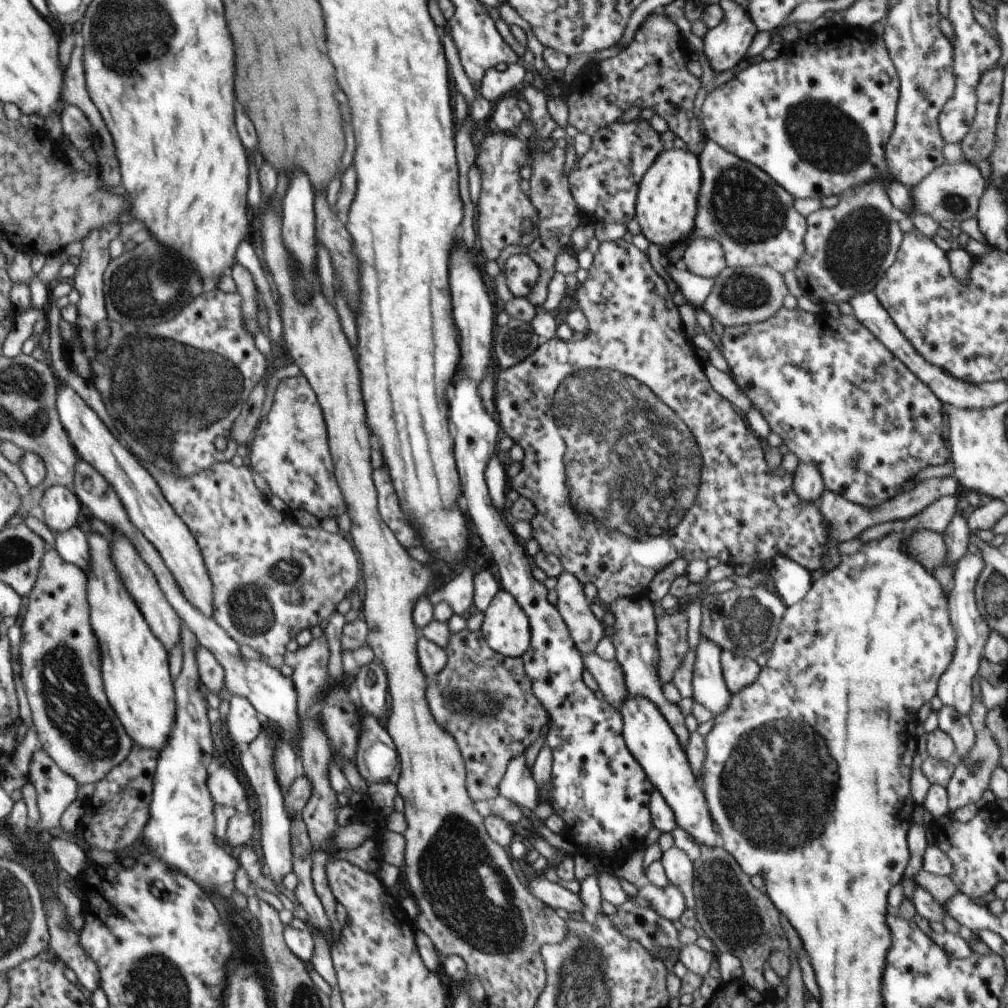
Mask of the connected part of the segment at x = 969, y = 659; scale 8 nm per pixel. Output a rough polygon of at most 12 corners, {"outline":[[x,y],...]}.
{"outline":[[967,552],[953,574],[956,633],[937,682],[944,705],[968,715],[972,680],[991,630],[975,599],[983,556]]}

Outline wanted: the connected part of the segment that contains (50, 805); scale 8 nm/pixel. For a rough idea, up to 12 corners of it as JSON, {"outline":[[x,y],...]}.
{"outline":[[46,751],[33,752],[29,782],[40,824],[60,826],[77,780]]}

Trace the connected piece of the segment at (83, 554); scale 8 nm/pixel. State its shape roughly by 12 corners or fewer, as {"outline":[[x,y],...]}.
{"outline":[[77,526],[54,533],[60,556],[89,571],[90,545]]}

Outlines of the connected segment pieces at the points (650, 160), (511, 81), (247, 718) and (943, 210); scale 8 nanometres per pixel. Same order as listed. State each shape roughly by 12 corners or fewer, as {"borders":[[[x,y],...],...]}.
{"borders":[[[644,119],[599,128],[569,173],[597,222],[635,217],[639,184],[664,150]],[[520,62],[489,68],[480,94],[495,104],[522,88]],[[233,695],[226,717],[230,738],[243,749],[263,729],[247,698]],[[968,160],[944,163],[913,189],[911,219],[974,218],[986,181]]]}

